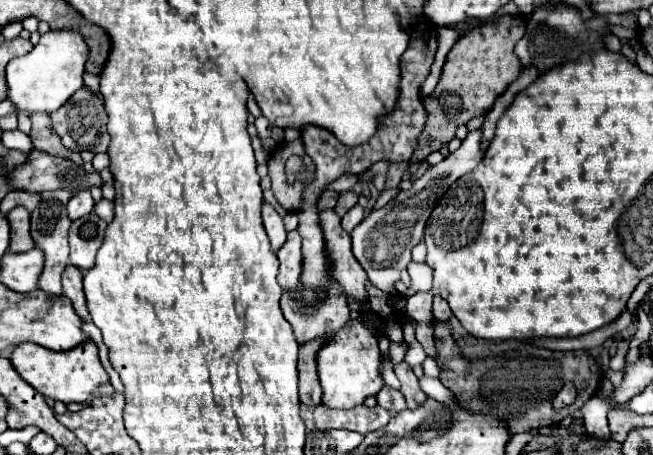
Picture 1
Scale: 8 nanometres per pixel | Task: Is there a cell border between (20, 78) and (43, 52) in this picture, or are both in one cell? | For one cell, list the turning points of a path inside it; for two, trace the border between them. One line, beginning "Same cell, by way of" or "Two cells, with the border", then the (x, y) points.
Same cell, by way of (33, 66)

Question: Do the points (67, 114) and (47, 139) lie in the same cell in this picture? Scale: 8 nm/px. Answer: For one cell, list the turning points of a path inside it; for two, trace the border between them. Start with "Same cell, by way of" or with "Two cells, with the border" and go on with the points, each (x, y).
Two cells, with the border (50, 114), (52, 127), (54, 128), (54, 131), (60, 136), (62, 143), (68, 149), (71, 150)

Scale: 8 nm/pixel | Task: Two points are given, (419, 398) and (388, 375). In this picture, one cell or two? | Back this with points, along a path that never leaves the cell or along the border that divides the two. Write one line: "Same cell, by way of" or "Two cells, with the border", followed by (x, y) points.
Two cells, with the border (394, 366), (396, 377), (398, 377), (401, 383), (400, 390)

